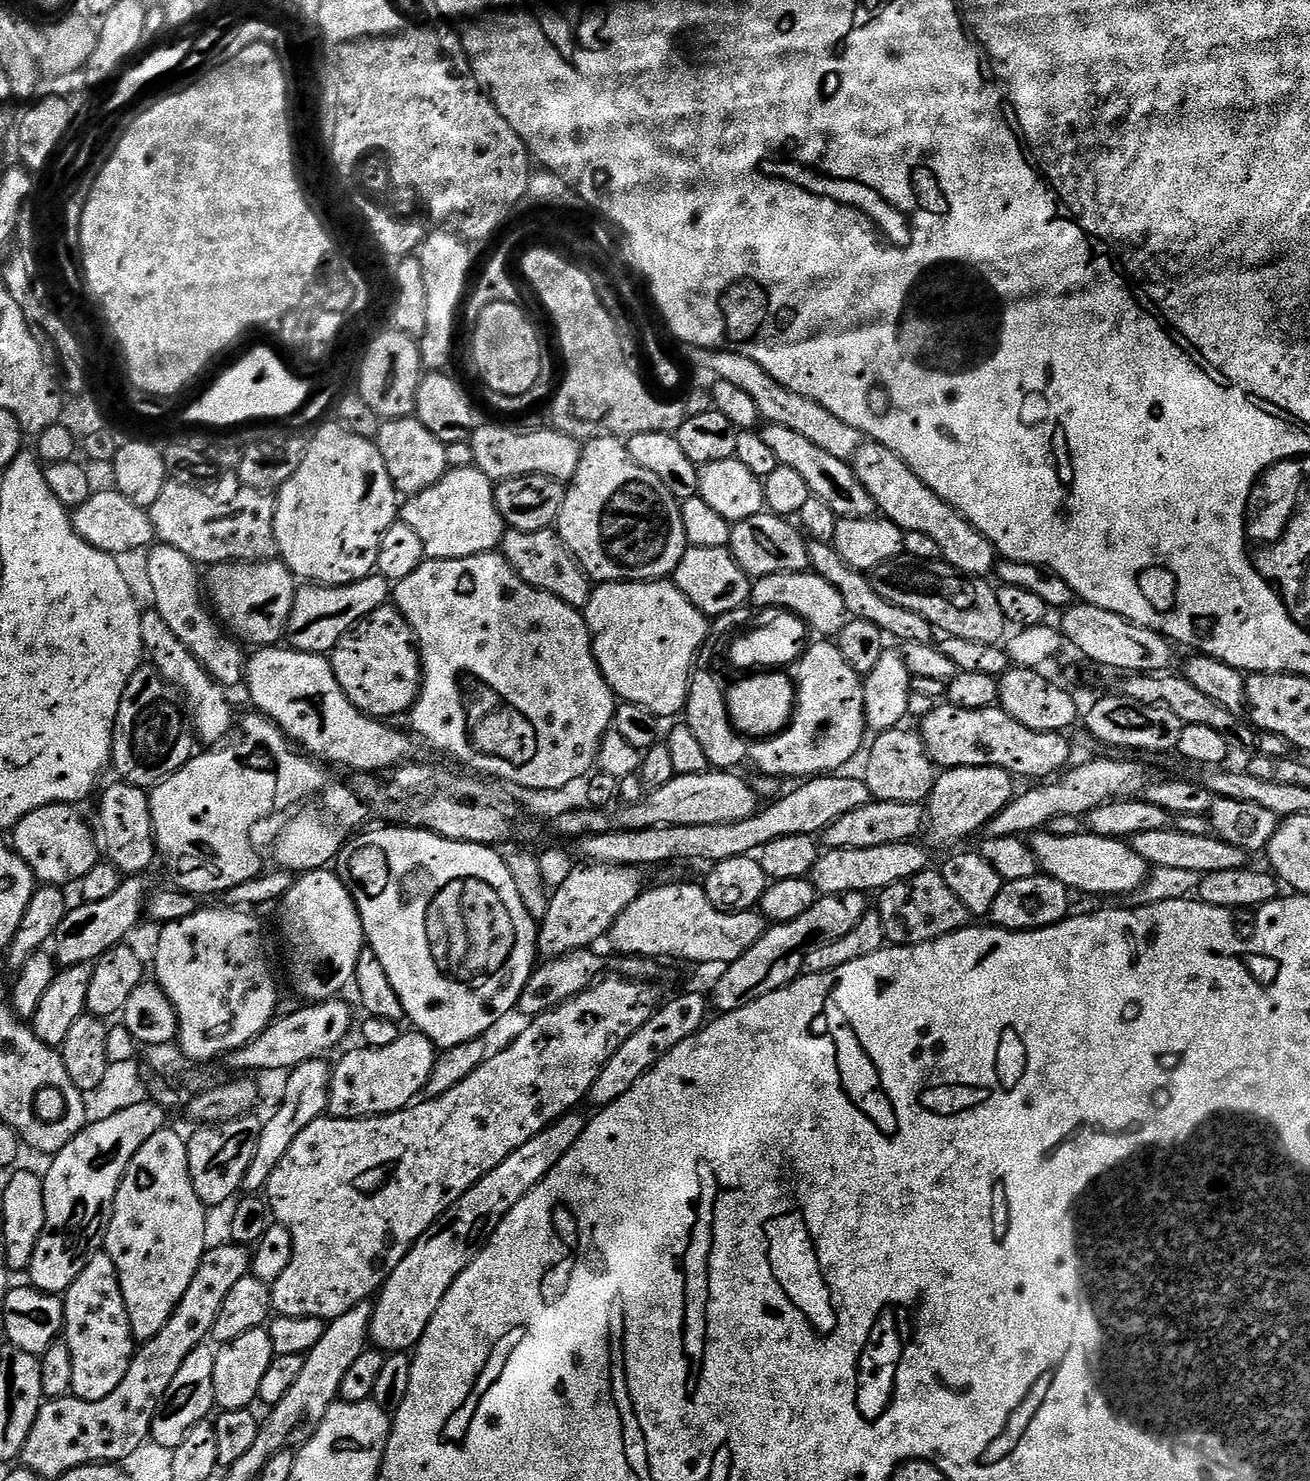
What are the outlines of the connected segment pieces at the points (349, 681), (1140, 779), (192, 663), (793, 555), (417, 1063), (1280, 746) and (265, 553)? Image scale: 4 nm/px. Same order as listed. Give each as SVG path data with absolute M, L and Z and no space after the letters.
M394 606L374 610L359 620L330 653L334 678L359 712L373 718L392 718L411 709L420 693L420 649L406 618Z
M1088 760L1085 764L1069 767L1063 774L1049 779L1047 782L1040 782L1037 788L1024 792L1015 797L1012 803L1005 806L998 815L988 823L986 832L988 836L1019 836L1035 834L1050 822L1050 818L1058 818L1062 814L1074 814L1084 818L1089 812L1093 812L1098 806L1107 804L1110 800L1118 800L1127 794L1137 791L1145 783L1144 772L1132 760Z
M155 610L145 611L141 615L140 621L142 622L142 642L147 659L153 668L161 672L176 688L183 691L197 737L203 743L205 740L205 745L208 746L221 743L234 728L232 704L228 701L227 694L224 693L227 692L225 685L218 683L201 666L198 658L194 658L194 654L190 654L190 650L186 650L186 646L182 646L182 642L178 642L178 638L174 638L170 626L166 626L164 619Z
M767 510L760 512L754 518L737 520L732 524L730 551L740 569L749 578L782 574L783 572L809 571L808 545L801 529L791 519L774 516Z
M408 1030L400 1035L398 1042L390 1042L390 1046L359 1047L346 1053L332 1068L327 1115L335 1116L338 1120L389 1116L391 1112L401 1112L409 1107L427 1089L438 1049L422 1033Z
M1128 674L1118 688L1119 695L1130 698L1134 702L1142 702L1142 706L1158 706L1162 710L1171 710L1178 714L1184 724L1194 726L1210 726L1210 730L1218 730L1222 738L1226 738L1229 749L1233 753L1248 752L1257 756L1286 756L1289 755L1290 745L1287 740L1282 739L1273 732L1261 732L1251 723L1245 722L1241 717L1230 714L1230 710L1222 710L1218 702L1213 702L1206 698L1206 694L1201 694L1195 686L1190 686L1190 682L1182 674L1168 676L1172 674Z
M232 474L211 486L169 482L150 509L157 537L200 566L277 559L275 513L276 501L269 493L246 486Z

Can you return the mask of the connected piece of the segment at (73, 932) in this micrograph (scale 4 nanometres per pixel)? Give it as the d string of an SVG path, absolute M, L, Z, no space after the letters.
M143 875L129 876L121 879L118 890L110 894L102 902L80 902L69 907L66 918L62 918L62 926L58 926L54 937L54 955L60 968L69 968L79 964L92 964L99 960L106 950L123 944L129 938L132 927L140 920L140 915L146 912L146 897L150 889L144 885Z

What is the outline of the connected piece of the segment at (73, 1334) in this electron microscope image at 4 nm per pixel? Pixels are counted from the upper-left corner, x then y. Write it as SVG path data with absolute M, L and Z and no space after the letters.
M101 1250L92 1255L90 1262L86 1262L86 1270L82 1270L78 1278L74 1278L67 1292L63 1293L62 1299L64 1302L62 1336L74 1362L71 1395L86 1402L98 1402L106 1398L106 1394L114 1394L114 1390L118 1390L122 1378L126 1378L126 1370L130 1370L130 1362L136 1355L138 1347L138 1341L132 1334L130 1318L126 1314L126 1302L122 1298L122 1286L118 1282L118 1270L107 1252Z

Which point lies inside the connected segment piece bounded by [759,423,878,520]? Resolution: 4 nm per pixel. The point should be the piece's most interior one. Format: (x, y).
(832, 479)

